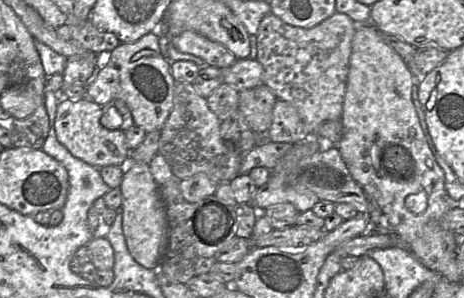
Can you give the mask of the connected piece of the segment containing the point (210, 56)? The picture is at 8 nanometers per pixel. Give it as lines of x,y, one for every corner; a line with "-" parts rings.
184,31
179,35
169,37
169,42
178,51
201,58
208,66
227,68
237,61
235,55
224,45
211,41
194,31

